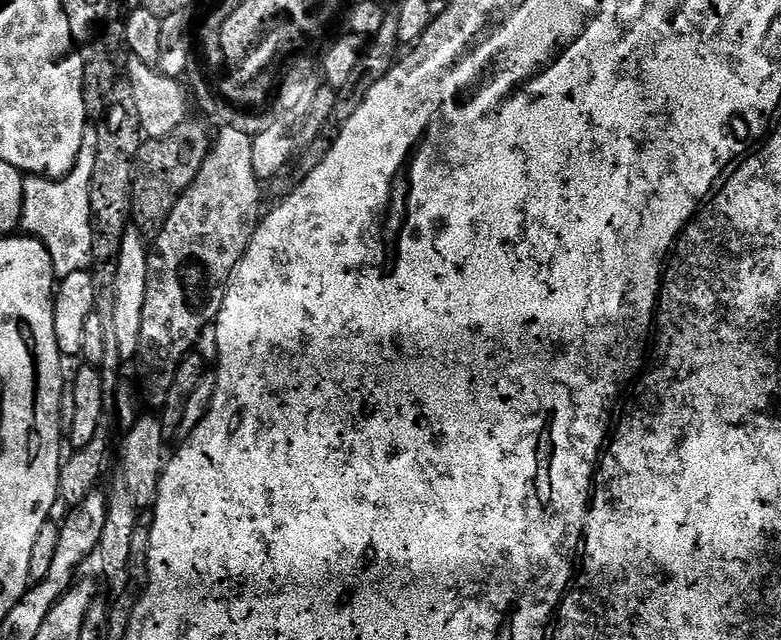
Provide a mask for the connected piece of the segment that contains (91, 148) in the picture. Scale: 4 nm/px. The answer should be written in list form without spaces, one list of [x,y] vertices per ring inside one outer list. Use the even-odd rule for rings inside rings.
[[[89,124],[83,134],[82,148],[78,152],[78,158],[74,160],[70,174],[58,180],[29,175],[24,179],[21,231],[43,242],[50,254],[52,271],[60,280],[69,277],[70,274],[87,271],[93,265],[93,228],[89,192],[96,154],[97,127]]]

